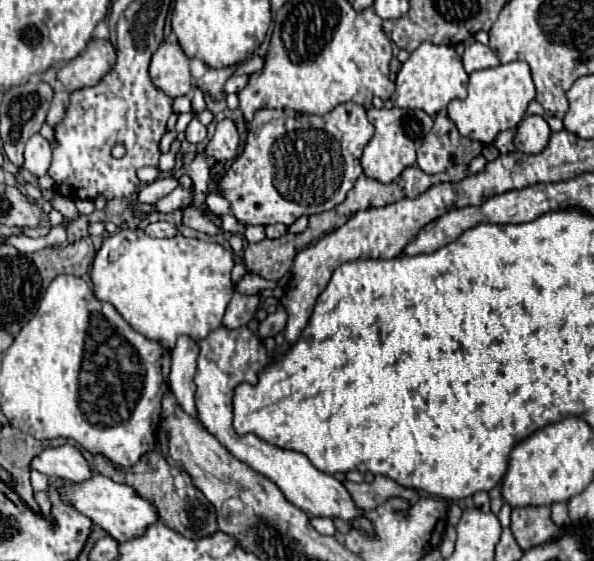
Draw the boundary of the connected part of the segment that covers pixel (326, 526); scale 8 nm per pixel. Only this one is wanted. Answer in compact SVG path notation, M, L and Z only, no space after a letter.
M310 518L310 522L324 536L334 536L336 534L336 528L334 528L332 518Z

